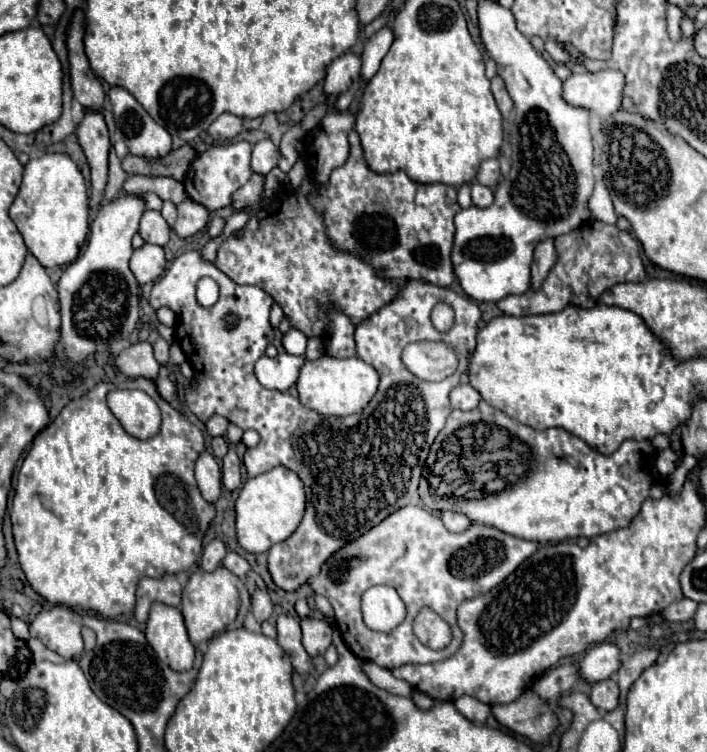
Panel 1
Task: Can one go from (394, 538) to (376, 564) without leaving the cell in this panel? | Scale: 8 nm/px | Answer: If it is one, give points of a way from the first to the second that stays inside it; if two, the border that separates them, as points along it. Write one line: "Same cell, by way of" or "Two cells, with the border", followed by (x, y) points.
Same cell, by way of (392, 553)

